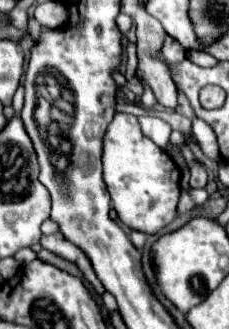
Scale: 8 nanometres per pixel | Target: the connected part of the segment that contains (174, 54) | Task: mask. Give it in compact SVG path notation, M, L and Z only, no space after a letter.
M171 36L165 38L163 54L165 54L165 58L167 58L167 64L175 64L177 60L183 60L183 58L185 58L185 50L183 50L181 44L179 44L177 40L173 40Z

